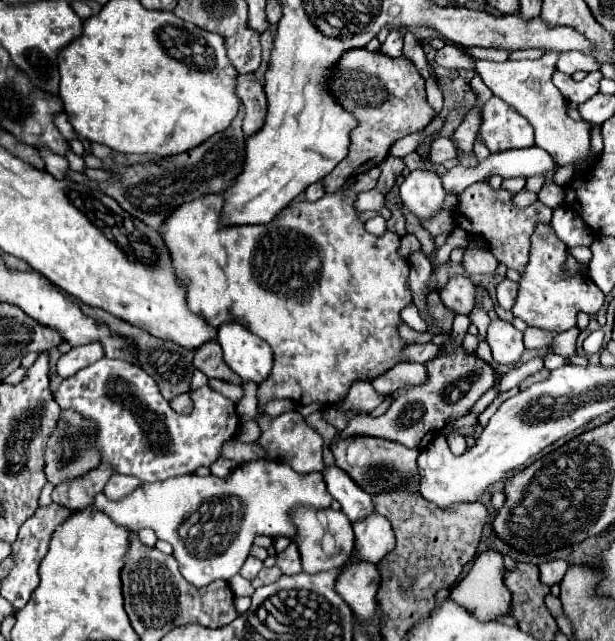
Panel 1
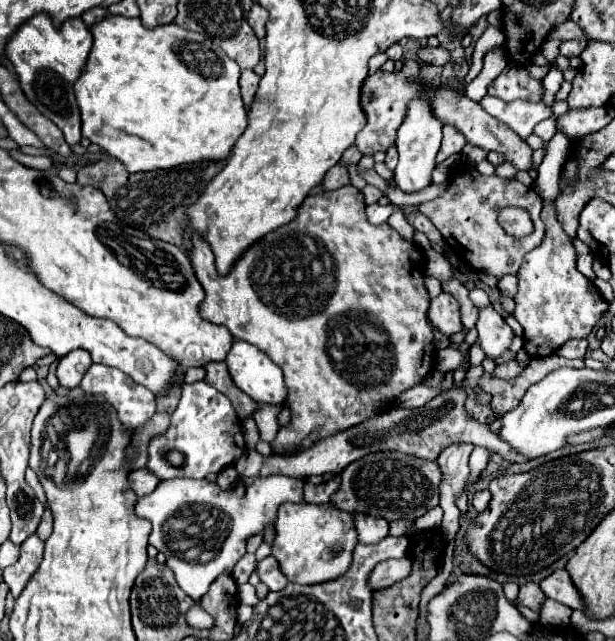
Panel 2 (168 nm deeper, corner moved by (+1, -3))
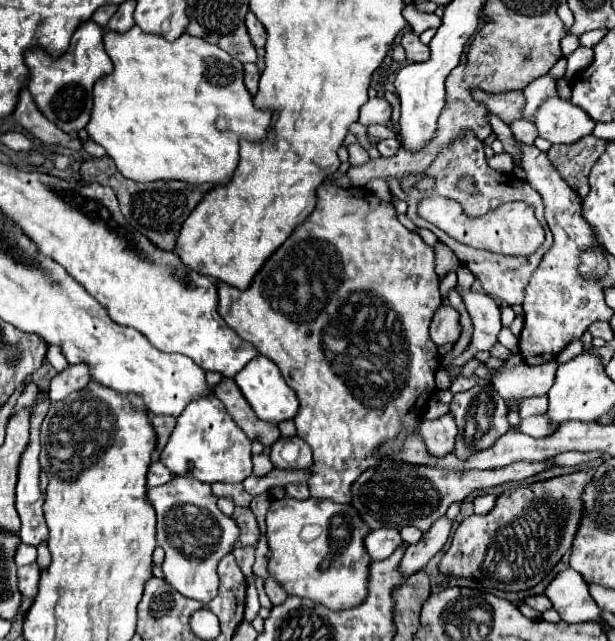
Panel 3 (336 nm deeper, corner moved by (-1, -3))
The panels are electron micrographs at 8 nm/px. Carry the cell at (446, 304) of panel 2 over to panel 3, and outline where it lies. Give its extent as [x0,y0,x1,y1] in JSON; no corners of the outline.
[429,305,461,347]

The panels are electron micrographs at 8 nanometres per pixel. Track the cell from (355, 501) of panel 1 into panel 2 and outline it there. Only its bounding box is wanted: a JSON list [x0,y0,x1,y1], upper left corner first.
[353,513,389,543]

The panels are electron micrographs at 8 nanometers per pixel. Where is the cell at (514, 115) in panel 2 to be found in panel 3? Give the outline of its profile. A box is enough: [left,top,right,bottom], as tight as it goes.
[523,75,557,119]

